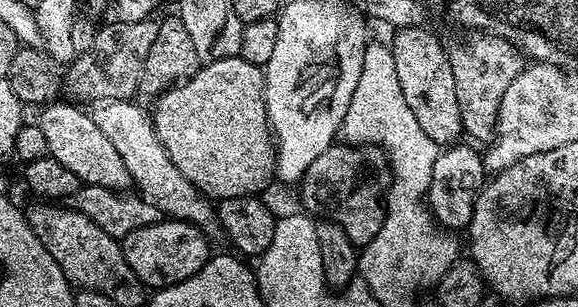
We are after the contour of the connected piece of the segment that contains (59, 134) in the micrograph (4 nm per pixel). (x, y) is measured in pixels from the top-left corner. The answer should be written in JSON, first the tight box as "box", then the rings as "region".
{"box":[39,101,131,192],"region":[[[50,101],[42,109],[46,110],[39,119],[43,136],[47,136],[48,157],[59,160],[63,168],[75,172],[75,176],[86,186],[105,186],[118,192],[128,191],[131,179],[127,172],[127,164],[123,164],[119,152],[111,145],[111,140],[103,136],[103,131],[99,129],[99,124],[95,124],[92,113],[85,111],[84,114],[81,111],[84,109],[72,101],[57,101]]]}

